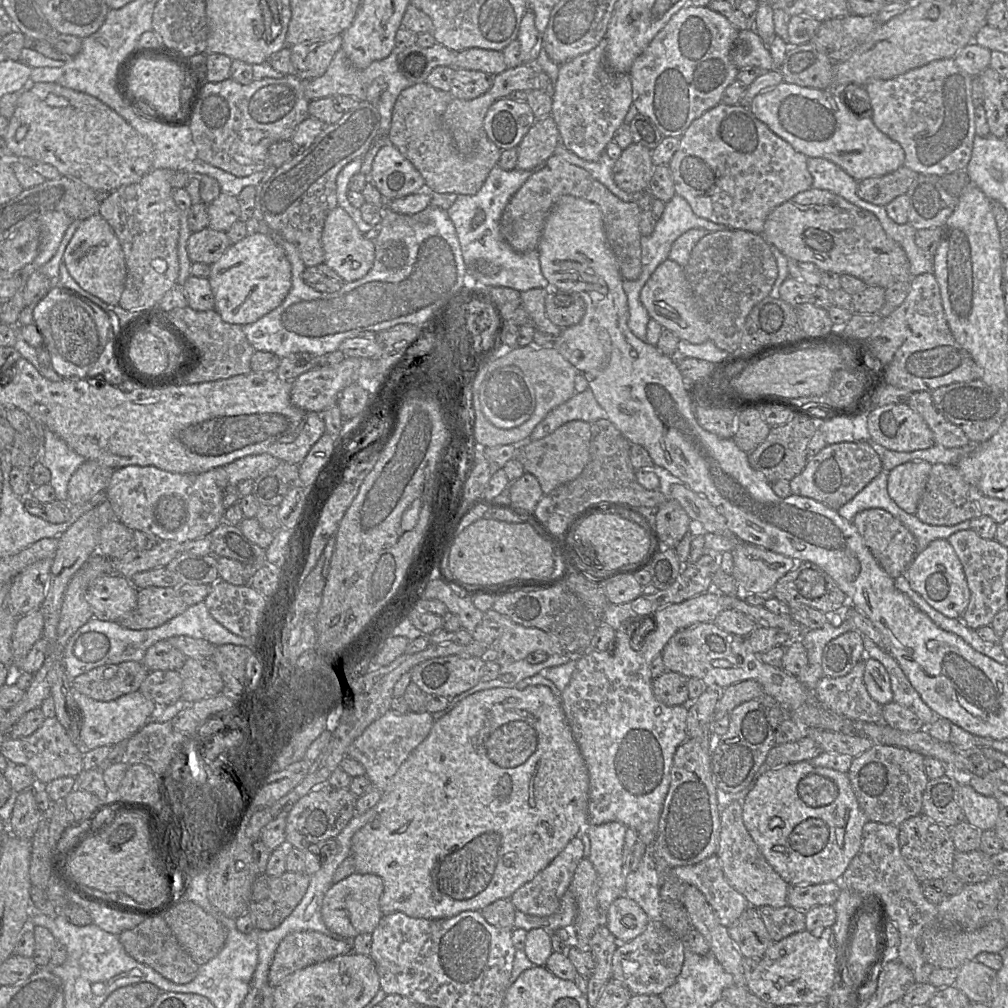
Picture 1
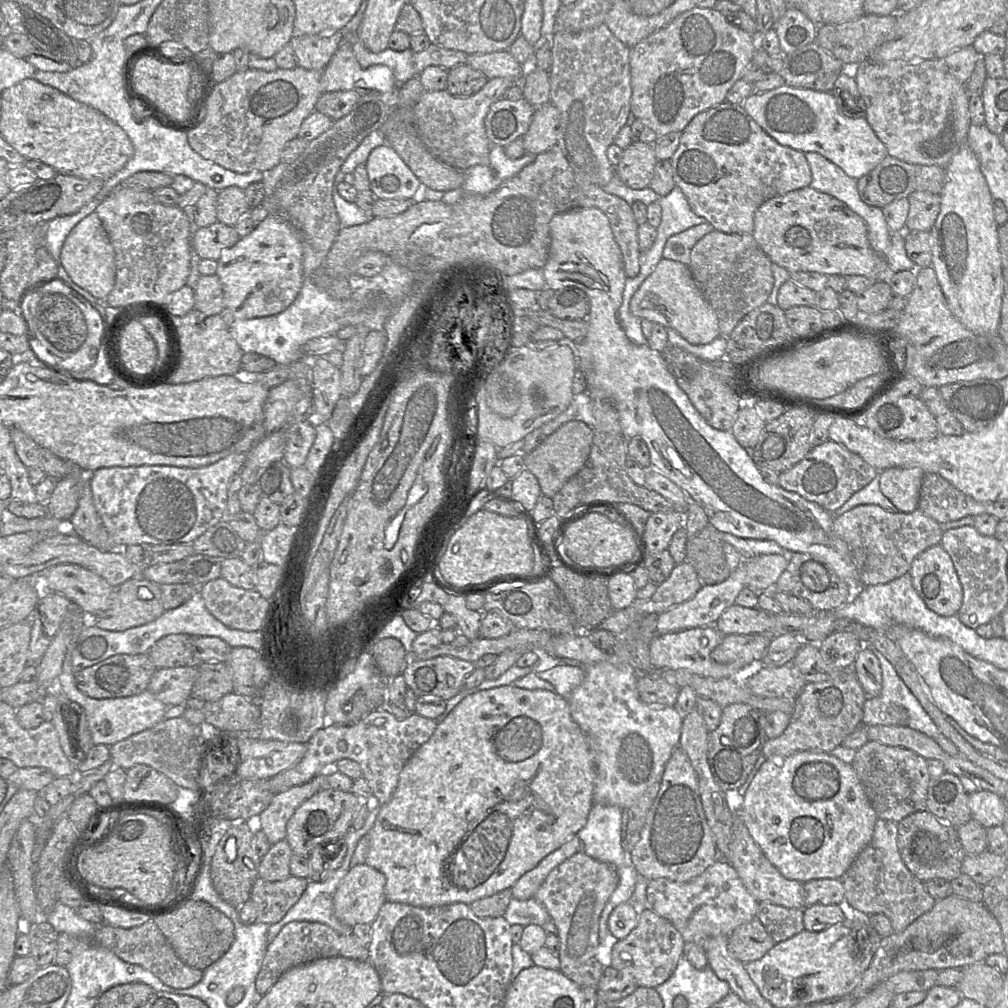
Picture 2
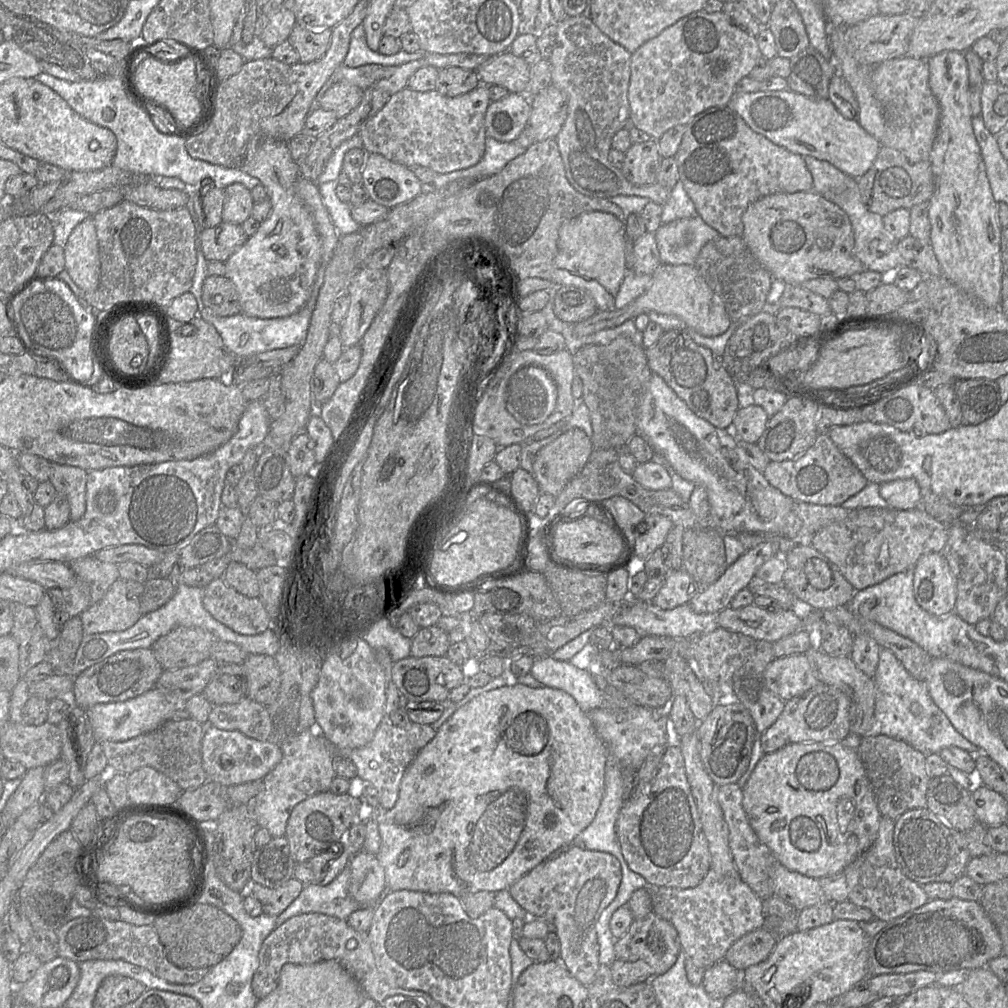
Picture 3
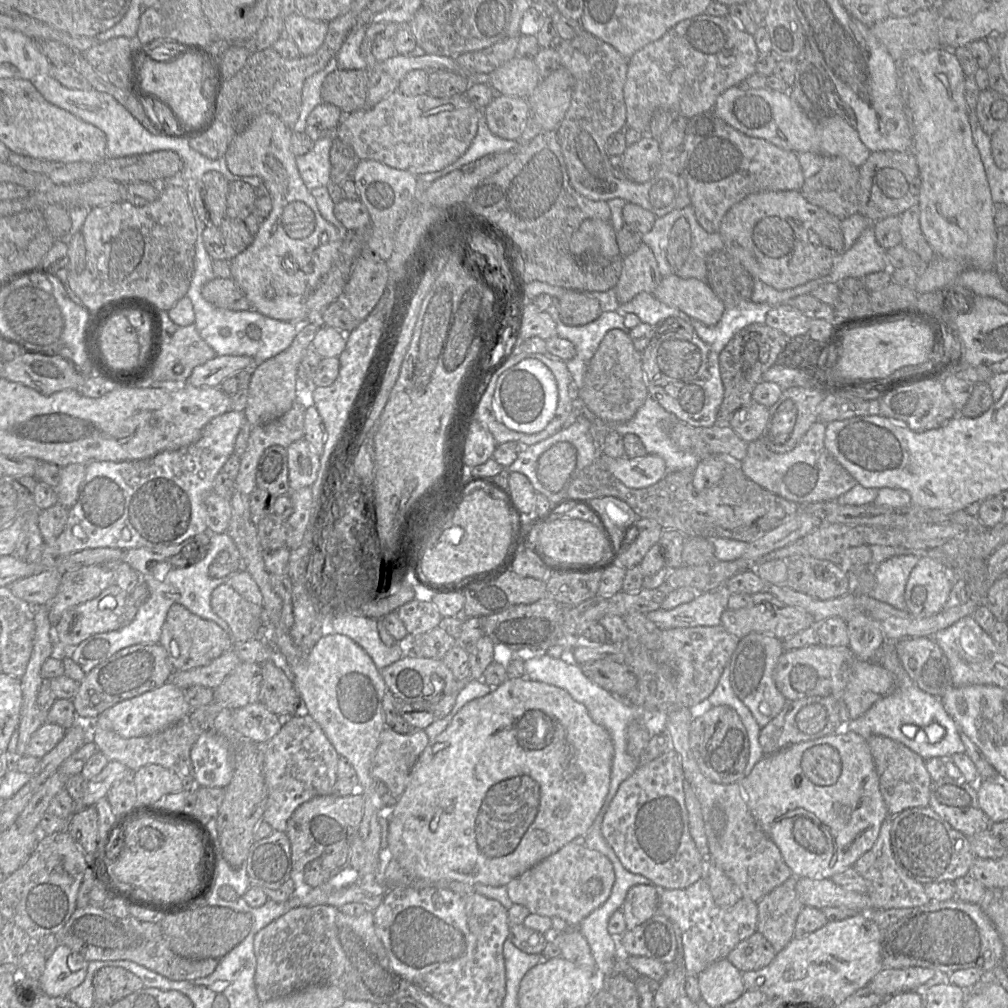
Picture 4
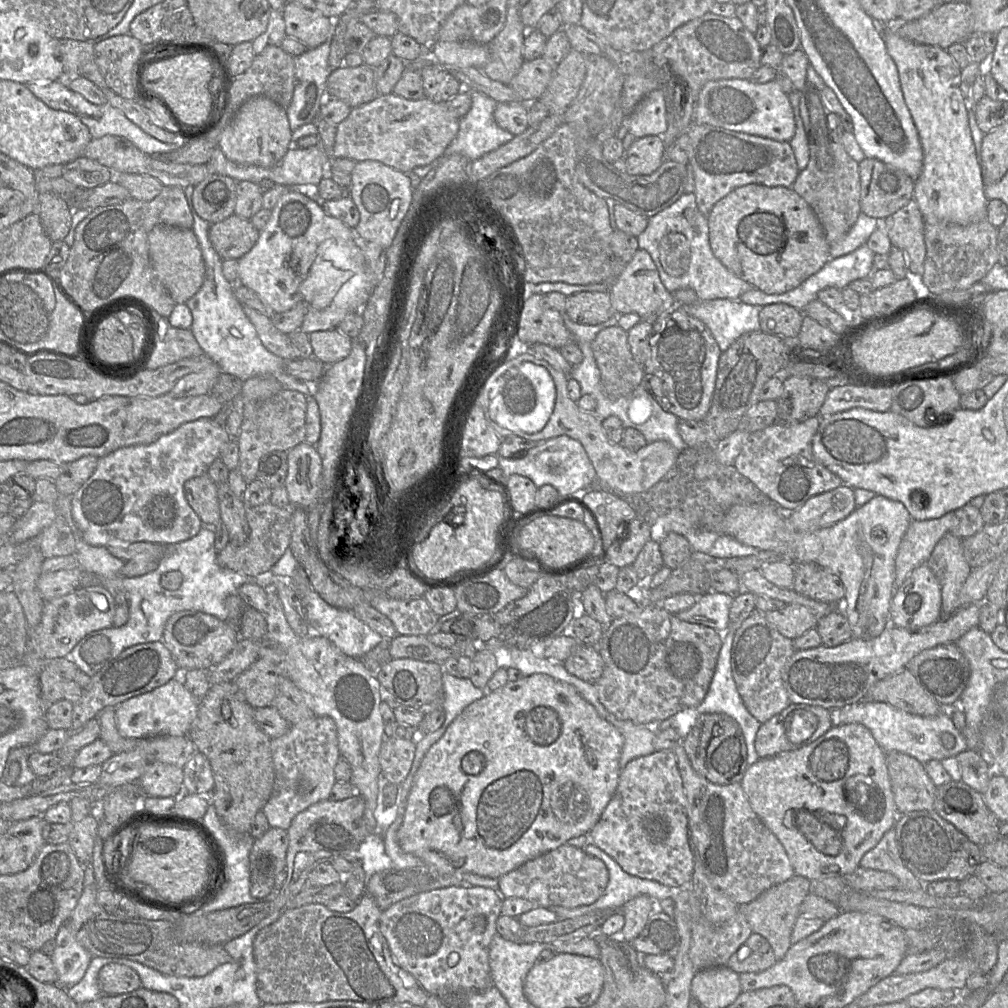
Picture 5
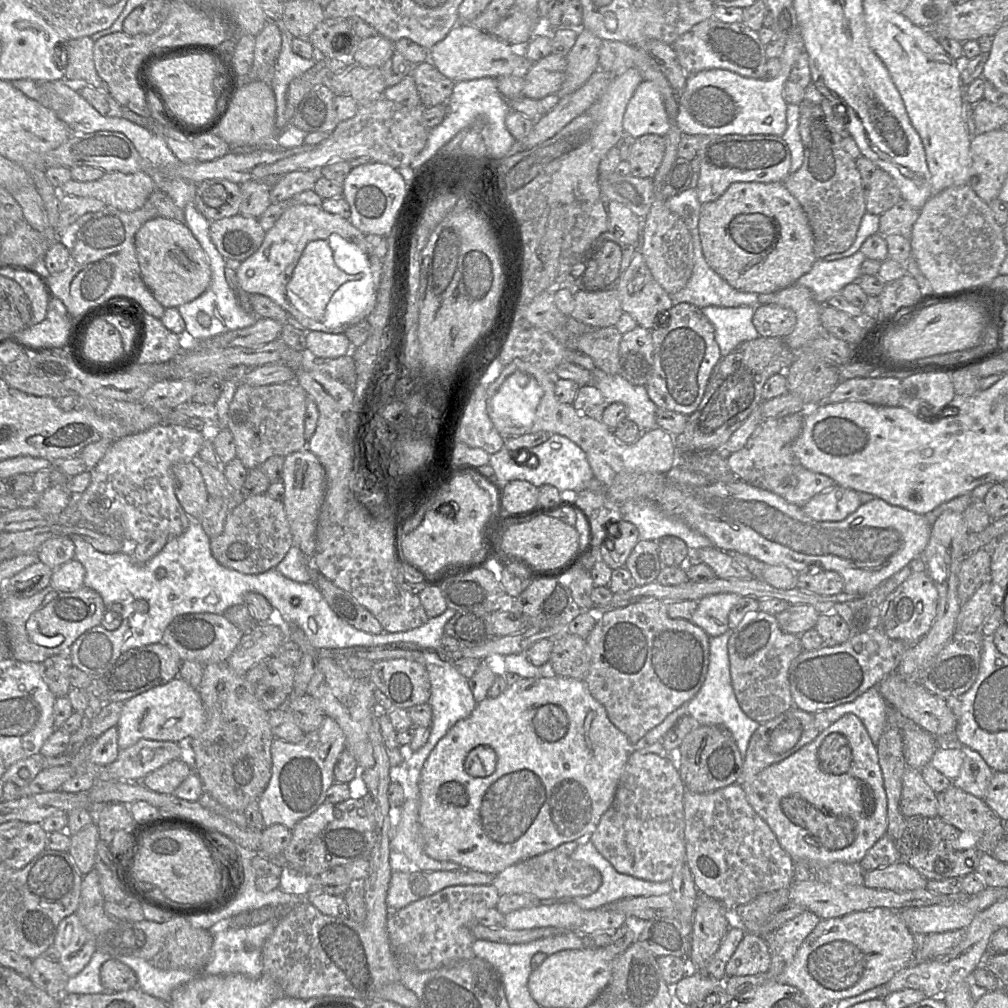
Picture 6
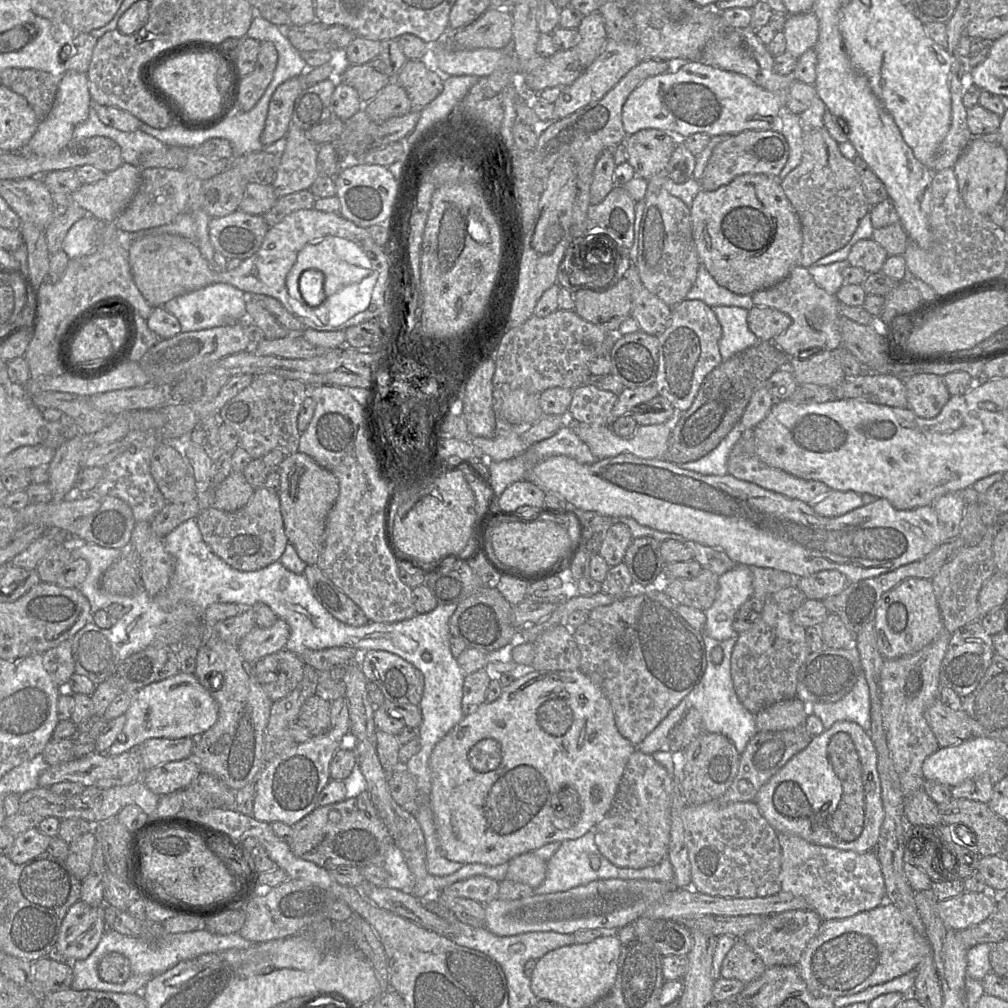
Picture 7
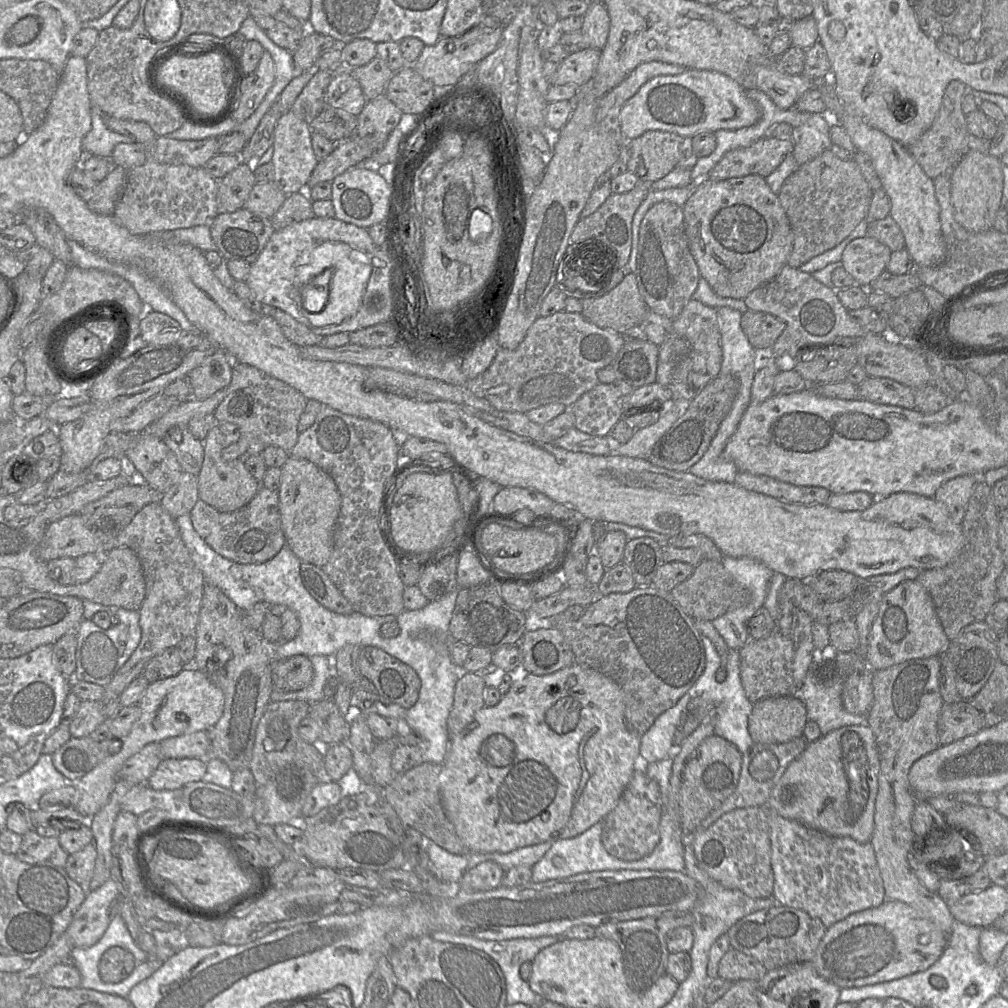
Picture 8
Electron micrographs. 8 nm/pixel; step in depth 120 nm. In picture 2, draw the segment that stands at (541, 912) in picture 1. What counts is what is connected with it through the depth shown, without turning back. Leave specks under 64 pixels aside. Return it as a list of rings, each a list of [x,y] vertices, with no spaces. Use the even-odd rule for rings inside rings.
[[[575,835],[543,858],[534,869],[522,875],[511,888],[512,896],[518,900],[532,899],[549,873],[579,851],[580,839]]]

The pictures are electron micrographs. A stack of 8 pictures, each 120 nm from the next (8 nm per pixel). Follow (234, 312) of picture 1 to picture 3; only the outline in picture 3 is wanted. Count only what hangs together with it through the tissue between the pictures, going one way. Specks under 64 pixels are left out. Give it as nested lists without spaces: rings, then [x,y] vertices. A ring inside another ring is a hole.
[[[261,139],[250,142],[246,158],[240,168],[257,178],[267,191],[271,213],[257,232],[234,252],[225,262],[225,277],[236,287],[241,313],[256,318],[281,318],[299,312],[307,303],[321,264],[322,244],[314,218],[296,192],[299,178],[298,162],[290,154],[289,142],[276,139]]]

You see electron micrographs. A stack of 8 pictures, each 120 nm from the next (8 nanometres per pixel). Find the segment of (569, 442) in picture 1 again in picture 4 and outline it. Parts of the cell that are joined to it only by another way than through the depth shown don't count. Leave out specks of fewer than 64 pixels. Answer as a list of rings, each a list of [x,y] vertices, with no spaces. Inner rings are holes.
[[[558,442],[540,456],[537,477],[547,489],[559,492],[571,479],[576,459],[576,449],[572,444]]]

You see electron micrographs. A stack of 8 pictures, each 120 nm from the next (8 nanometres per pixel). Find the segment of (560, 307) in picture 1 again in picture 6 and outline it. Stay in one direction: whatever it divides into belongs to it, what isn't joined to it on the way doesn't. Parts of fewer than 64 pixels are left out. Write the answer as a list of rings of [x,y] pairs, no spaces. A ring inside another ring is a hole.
[[[575,289],[574,308],[570,316],[593,328],[615,326],[623,313],[618,292],[606,290]]]

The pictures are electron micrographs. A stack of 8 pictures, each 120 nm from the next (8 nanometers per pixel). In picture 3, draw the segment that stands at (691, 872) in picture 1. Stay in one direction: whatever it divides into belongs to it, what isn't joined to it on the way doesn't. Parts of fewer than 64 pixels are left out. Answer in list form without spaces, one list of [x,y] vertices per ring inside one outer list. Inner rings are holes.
[[[709,869],[704,879],[694,888],[673,888],[666,886],[649,886],[652,909],[655,914],[670,922],[677,930],[681,948],[686,957],[698,967],[708,968],[725,958],[728,949],[741,937],[762,928],[764,917],[762,900],[741,879],[717,876]]]

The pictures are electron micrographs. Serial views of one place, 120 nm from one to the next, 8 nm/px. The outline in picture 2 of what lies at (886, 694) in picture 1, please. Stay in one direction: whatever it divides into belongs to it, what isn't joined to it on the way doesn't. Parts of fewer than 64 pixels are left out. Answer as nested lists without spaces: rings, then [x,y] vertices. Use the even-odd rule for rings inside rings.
[[[865,645],[852,666],[868,697],[879,697],[882,689],[882,670],[875,654]]]

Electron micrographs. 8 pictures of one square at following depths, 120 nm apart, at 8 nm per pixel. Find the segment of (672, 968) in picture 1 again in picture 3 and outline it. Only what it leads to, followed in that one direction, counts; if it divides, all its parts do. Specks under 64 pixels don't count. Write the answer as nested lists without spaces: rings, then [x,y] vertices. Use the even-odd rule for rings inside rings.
[[[651,912],[645,918],[634,920],[627,932],[620,939],[616,939],[614,949],[616,959],[647,963],[654,977],[664,974],[675,964],[681,944],[676,928],[667,920]]]

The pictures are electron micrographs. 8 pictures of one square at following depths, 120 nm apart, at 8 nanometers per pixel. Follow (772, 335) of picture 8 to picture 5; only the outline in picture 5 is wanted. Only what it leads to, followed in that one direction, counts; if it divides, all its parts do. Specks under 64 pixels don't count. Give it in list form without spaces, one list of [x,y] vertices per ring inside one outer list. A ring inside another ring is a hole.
[[[783,303],[765,305],[759,312],[760,331],[787,340],[797,339],[803,320],[802,311]]]

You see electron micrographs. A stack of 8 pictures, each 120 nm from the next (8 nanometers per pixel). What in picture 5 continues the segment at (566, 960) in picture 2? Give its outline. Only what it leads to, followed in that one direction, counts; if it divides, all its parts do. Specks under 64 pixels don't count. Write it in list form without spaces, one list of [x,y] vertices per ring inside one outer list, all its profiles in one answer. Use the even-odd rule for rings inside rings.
[[[563,844],[497,880],[502,898],[527,899],[543,908],[550,906],[576,908],[592,904],[604,894],[609,882],[609,872],[599,858],[587,854],[581,848]]]

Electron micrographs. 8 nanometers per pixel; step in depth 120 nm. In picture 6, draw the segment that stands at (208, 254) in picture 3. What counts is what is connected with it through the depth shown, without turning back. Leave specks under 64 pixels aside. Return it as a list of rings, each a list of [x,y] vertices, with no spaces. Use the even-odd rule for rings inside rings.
[[[237,214],[210,223],[210,239],[225,259],[244,261],[261,246],[265,231],[257,218]]]

